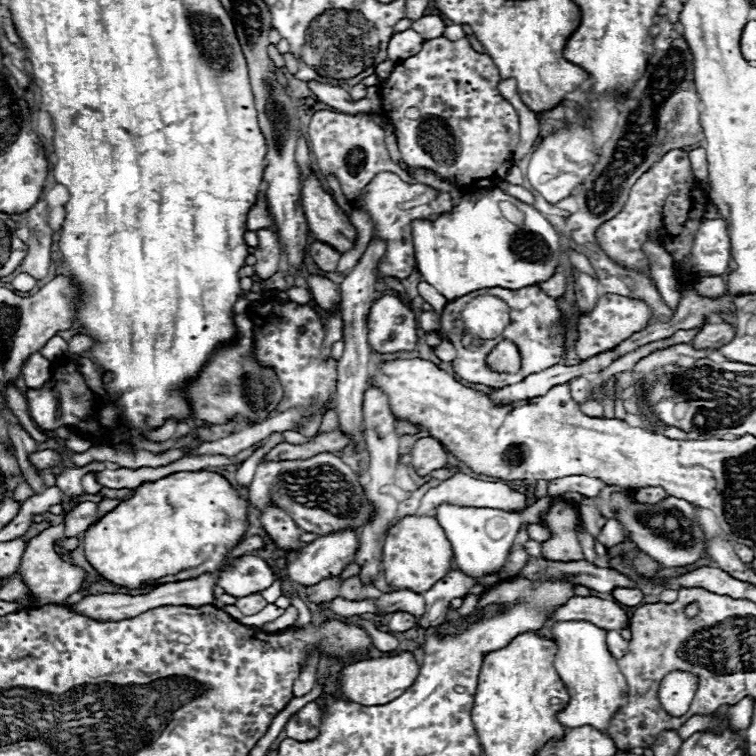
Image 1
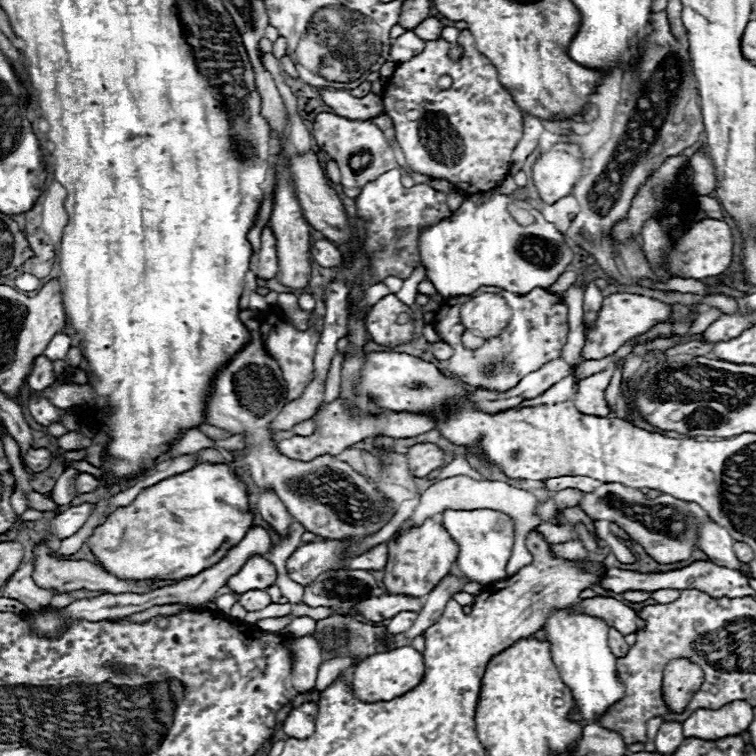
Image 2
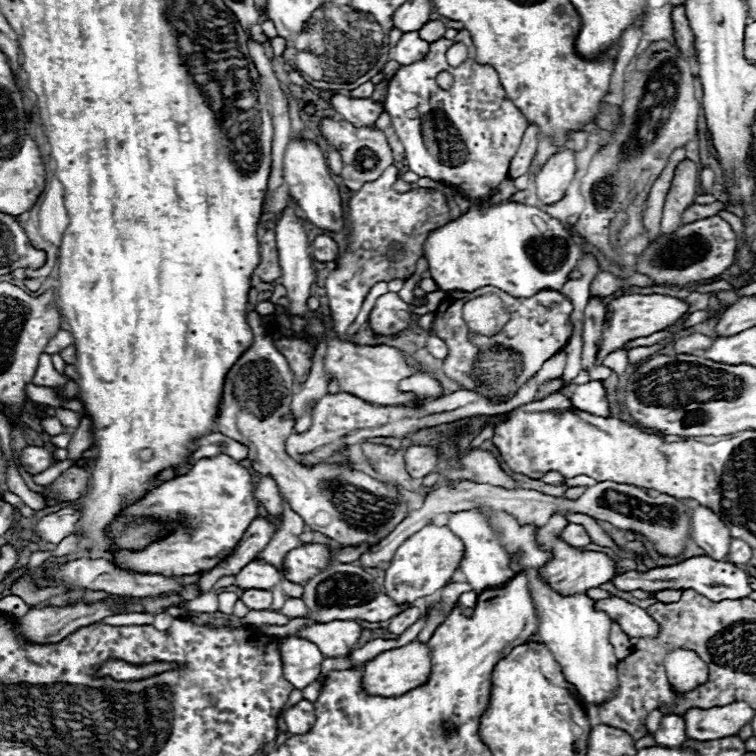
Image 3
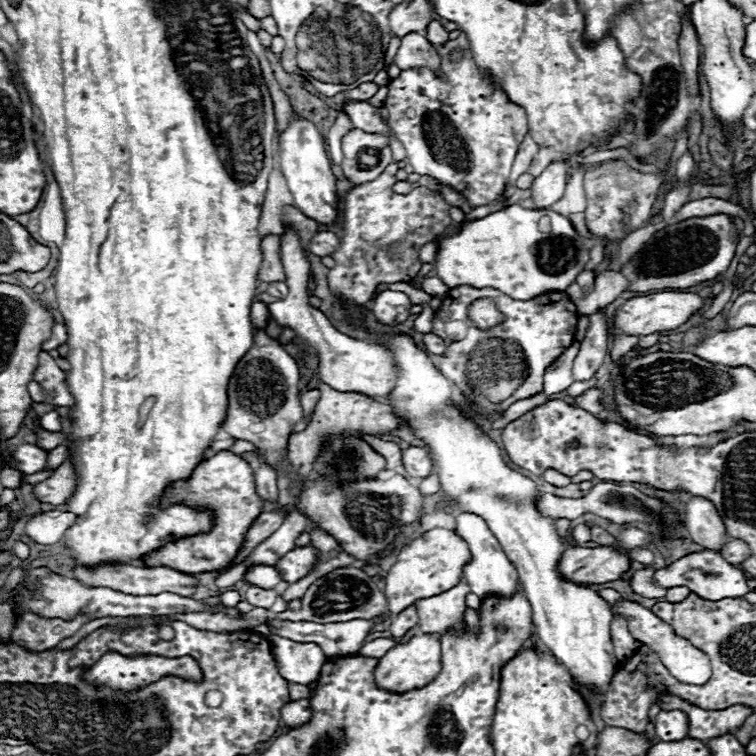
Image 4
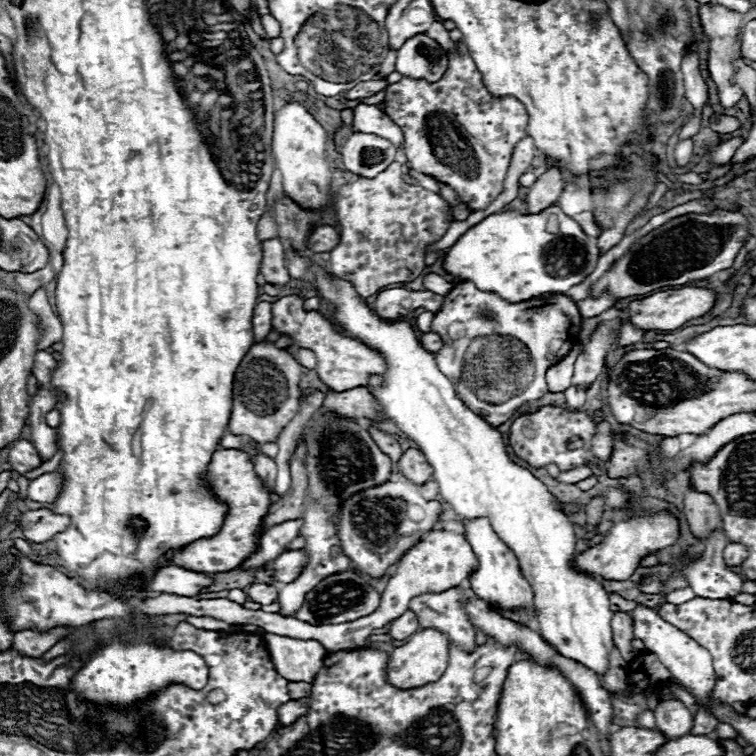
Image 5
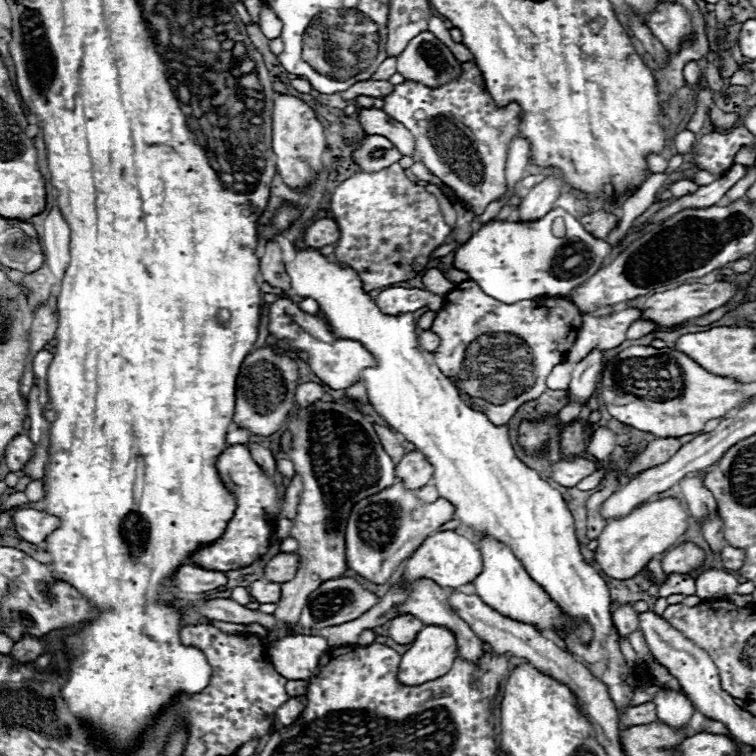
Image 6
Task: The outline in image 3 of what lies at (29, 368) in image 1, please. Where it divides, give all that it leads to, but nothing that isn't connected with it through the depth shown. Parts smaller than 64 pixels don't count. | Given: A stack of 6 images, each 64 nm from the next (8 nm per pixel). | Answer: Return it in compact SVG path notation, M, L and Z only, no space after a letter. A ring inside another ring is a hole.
M42 354L42 356L40 356L36 374L34 374L34 378L32 378L32 384L36 384L36 386L50 386L50 388L56 388L56 386L66 384L66 378L60 376L60 374L54 370L52 360L50 360L50 354Z

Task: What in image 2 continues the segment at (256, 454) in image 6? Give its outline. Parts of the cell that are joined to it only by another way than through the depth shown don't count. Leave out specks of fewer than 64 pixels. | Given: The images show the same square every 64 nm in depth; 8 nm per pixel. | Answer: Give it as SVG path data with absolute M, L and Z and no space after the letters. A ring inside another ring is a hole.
M262 492L260 494L260 498L258 498L258 512L270 524L270 528L276 530L276 534L280 538L290 536L292 516L288 514L286 506L282 506L282 502L276 498L274 492Z

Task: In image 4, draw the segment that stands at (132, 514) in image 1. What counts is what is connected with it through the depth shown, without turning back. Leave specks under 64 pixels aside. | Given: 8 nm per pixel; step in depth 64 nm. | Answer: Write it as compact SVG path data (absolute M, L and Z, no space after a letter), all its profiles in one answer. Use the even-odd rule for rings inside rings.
M222 450L208 460L202 460L194 472L190 474L188 480L178 480L172 482L162 498L160 498L162 508L168 508L172 504L184 504L194 510L208 510L212 512L212 528L210 532L200 532L196 536L186 536L178 538L174 542L164 544L162 548L144 554L142 562L146 568L156 568L156 566L168 566L172 570L184 572L184 574L200 574L200 572L212 572L212 570L222 570L230 564L230 560L236 556L238 548L242 546L246 530L252 526L254 518L262 514L264 500L258 498L256 494L256 484L254 484L254 472L244 462L240 456ZM250 566L244 574L244 580L258 588L274 588L278 582L282 582L274 566Z

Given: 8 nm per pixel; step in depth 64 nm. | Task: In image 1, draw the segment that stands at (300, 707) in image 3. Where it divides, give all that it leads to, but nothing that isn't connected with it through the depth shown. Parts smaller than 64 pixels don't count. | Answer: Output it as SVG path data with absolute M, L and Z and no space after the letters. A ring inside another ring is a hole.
M310 702L306 704L298 714L294 714L284 732L288 738L292 740L298 740L298 742L308 742L308 740L314 740L320 732L320 708L316 706L316 702Z

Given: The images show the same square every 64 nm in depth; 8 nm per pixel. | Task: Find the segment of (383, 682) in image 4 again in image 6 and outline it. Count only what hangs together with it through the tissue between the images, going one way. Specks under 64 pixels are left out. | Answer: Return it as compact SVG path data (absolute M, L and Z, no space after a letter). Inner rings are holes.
M424 626L410 648L400 656L398 682L418 686L444 676L458 656L456 638L448 628Z

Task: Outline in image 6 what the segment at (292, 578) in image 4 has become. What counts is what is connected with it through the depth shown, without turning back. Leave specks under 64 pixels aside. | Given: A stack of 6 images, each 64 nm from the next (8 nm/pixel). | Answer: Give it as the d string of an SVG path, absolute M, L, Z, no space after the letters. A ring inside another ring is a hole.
M282 552L268 562L264 570L264 578L270 582L278 582L278 584L288 582L296 576L298 562L300 562L300 556L296 552Z

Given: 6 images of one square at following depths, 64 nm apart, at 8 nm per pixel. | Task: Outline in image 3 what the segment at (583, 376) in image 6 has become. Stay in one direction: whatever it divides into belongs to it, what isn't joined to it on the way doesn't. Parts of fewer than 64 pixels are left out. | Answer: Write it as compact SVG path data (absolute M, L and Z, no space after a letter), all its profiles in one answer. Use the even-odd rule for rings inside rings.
M590 298L584 310L584 350L582 368L596 364L596 344L600 342L600 332L604 324L606 304L600 298Z

